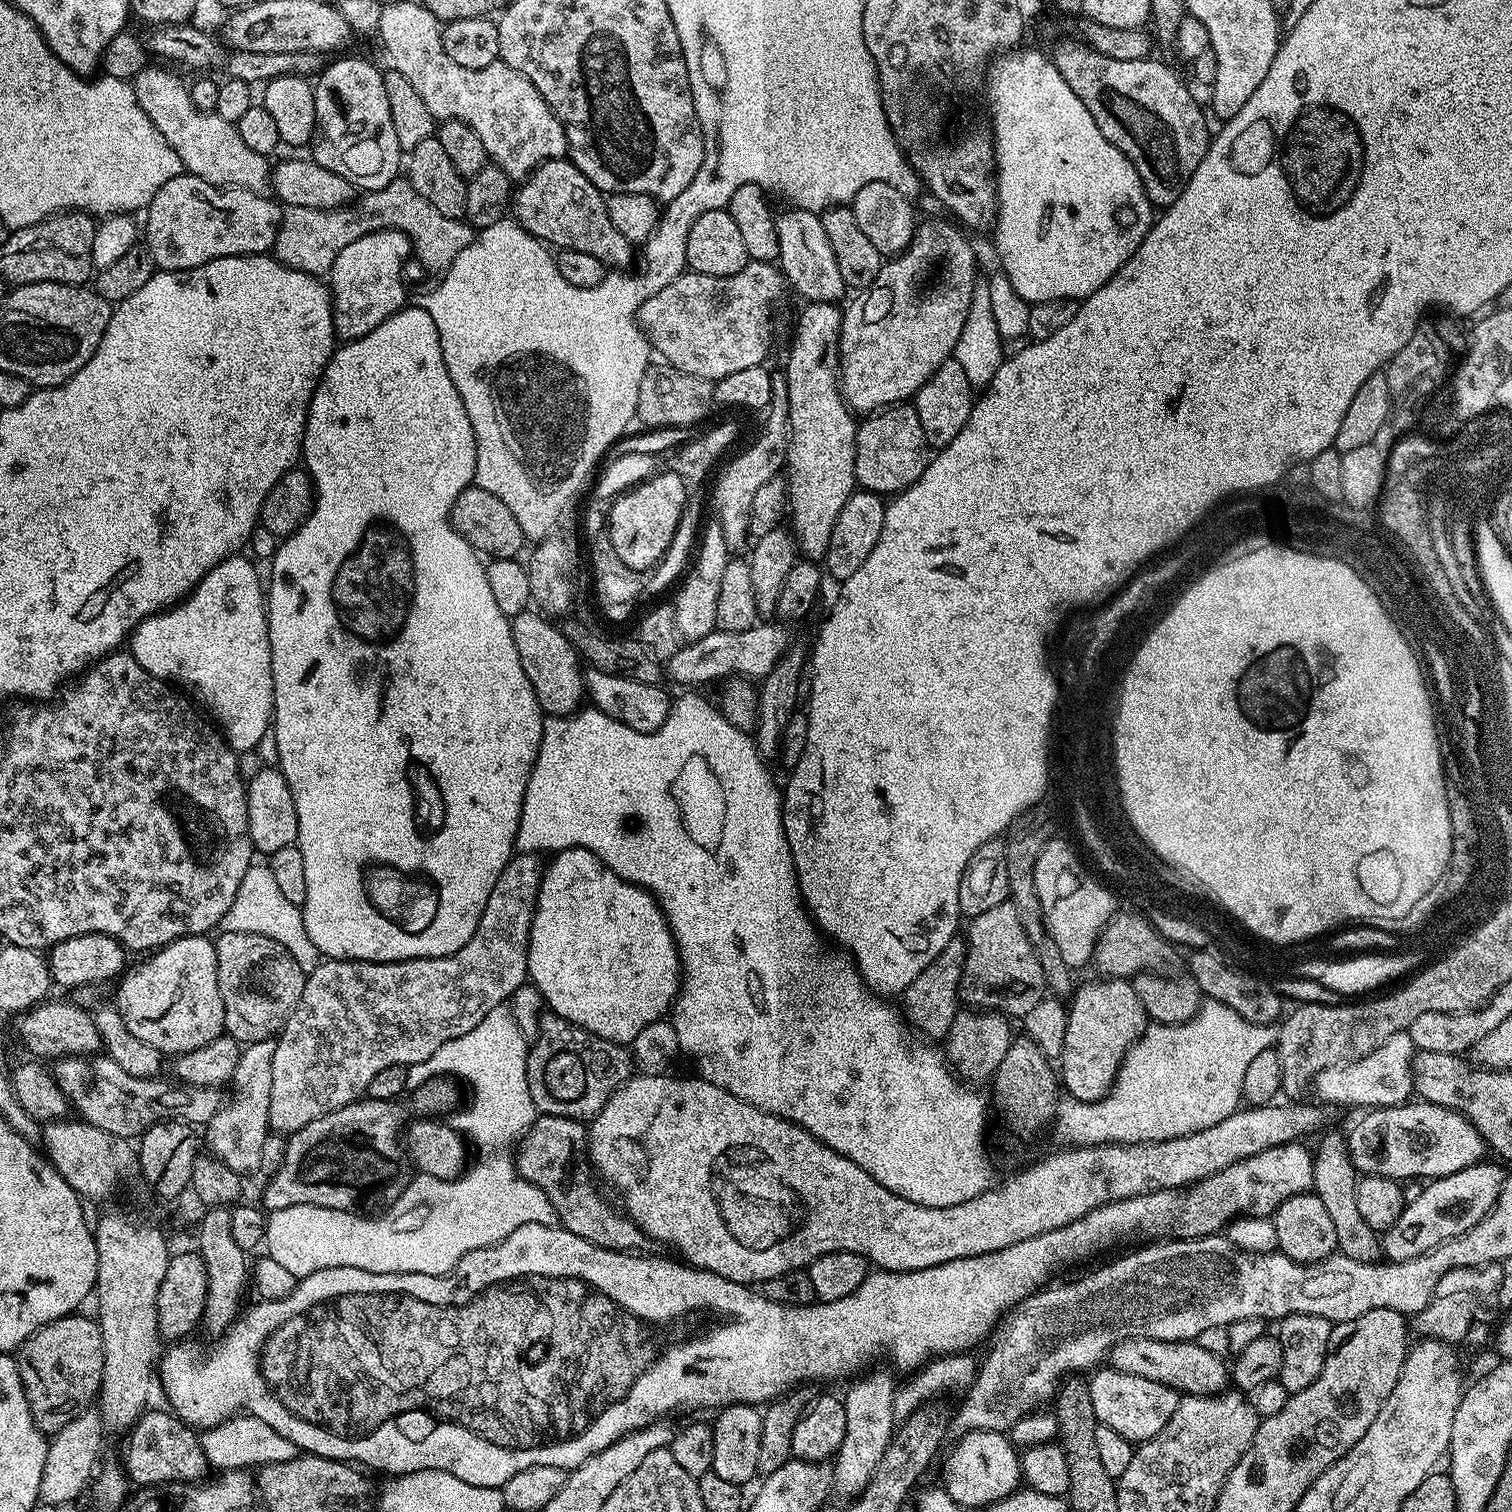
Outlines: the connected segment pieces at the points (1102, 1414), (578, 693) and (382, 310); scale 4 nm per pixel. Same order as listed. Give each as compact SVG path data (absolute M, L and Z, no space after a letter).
M1110 1366L1093 1371L1091 1376L1092 1380L1089 1379L1087 1385L1098 1424L1110 1426L1110 1430L1118 1430L1122 1438L1133 1442L1143 1442L1157 1436L1162 1426L1170 1422L1180 1401L1175 1388L1151 1381L1150 1378L1115 1372Z
M536 610L511 617L514 650L518 650L518 662L522 662L522 670L530 678L530 686L534 686L534 694L545 713L549 717L571 716L586 700L582 660L563 631L550 621Z
M397 228L371 232L350 242L334 258L330 273L332 285L332 326L341 341L357 340L370 334L386 318L405 307L404 300L404 255L412 252L408 235Z

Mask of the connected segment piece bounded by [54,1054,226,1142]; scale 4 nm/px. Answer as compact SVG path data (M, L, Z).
M107 1054L57 1059L54 1075L62 1094L79 1119L90 1126L98 1126L98 1130L106 1130L106 1134L121 1136L129 1142L143 1136L150 1126L161 1124L164 1120L206 1126L226 1100L220 1088L182 1084L154 1076L134 1078L134 1074L126 1074L126 1070L122 1070L122 1066L118 1066L118 1062L114 1062Z

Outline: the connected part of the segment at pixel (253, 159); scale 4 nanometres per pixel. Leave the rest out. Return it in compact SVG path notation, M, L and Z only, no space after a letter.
M147 66L135 76L131 85L136 91L138 106L142 106L142 110L146 110L150 122L154 122L154 126L158 126L158 132L162 134L162 138L166 138L166 142L170 142L172 154L182 162L187 175L202 178L202 182L210 182L219 188L241 188L261 194L269 191L272 178L269 157L250 150L250 146L246 146L246 142L242 142L242 134L238 134L236 125L226 122L226 118L218 118L216 112L198 110L198 106L192 104L188 93L189 85L183 84L174 73L167 72L164 68Z

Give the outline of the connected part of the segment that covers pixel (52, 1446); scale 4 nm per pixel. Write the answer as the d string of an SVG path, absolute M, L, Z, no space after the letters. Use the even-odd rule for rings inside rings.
M86 1410L66 1422L66 1426L62 1426L62 1430L58 1430L48 1440L46 1466L42 1468L40 1487L40 1500L43 1503L63 1506L76 1499L87 1484L89 1487L93 1483L94 1469L97 1467L96 1455L104 1444L105 1430L104 1419L100 1417L99 1411Z

